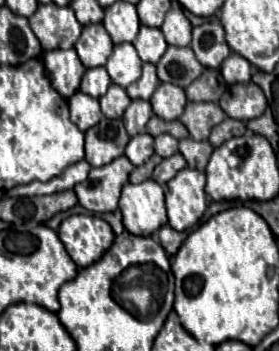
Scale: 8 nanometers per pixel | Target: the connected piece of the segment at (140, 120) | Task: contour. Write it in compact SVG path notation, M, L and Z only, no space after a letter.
M133 100L129 104L129 108L125 110L125 114L123 114L123 124L125 124L129 136L143 134L145 132L145 124L149 122L151 114L153 114L153 110L151 110L151 104L149 102Z

